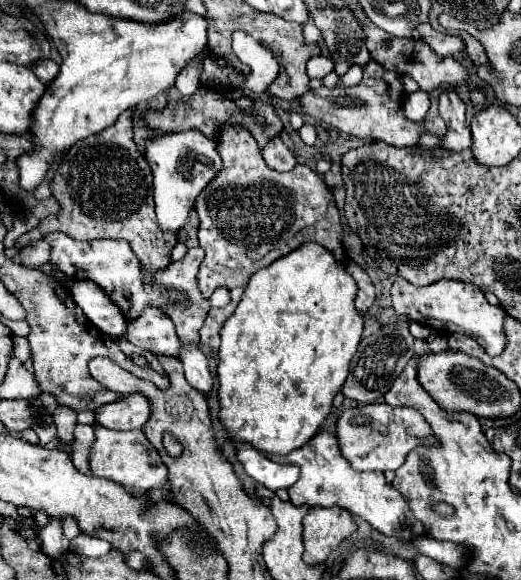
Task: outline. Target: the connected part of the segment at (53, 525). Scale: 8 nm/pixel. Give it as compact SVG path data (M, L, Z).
M50 517L48 523L40 529L38 539L40 539L44 553L54 559L62 557L62 553L66 553L66 549L70 545L70 541L62 533L62 517Z

